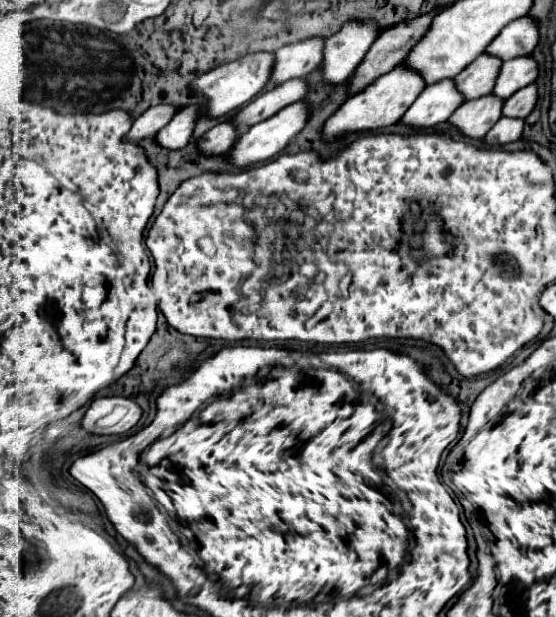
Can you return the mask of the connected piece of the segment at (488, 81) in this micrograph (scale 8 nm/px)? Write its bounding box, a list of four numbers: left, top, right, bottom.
[455,52,503,100]

